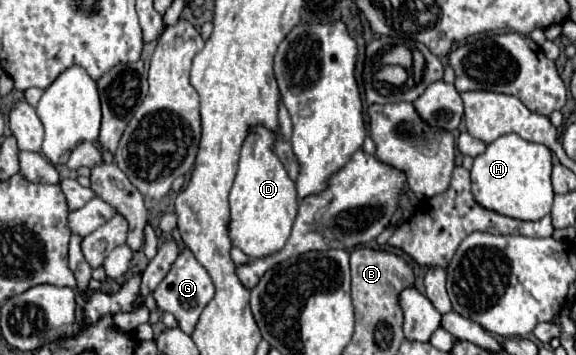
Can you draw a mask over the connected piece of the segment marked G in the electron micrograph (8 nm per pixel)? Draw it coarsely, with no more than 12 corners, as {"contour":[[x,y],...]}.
{"contour":[[185,248],[153,290],[157,308],[191,334],[215,288]]}

